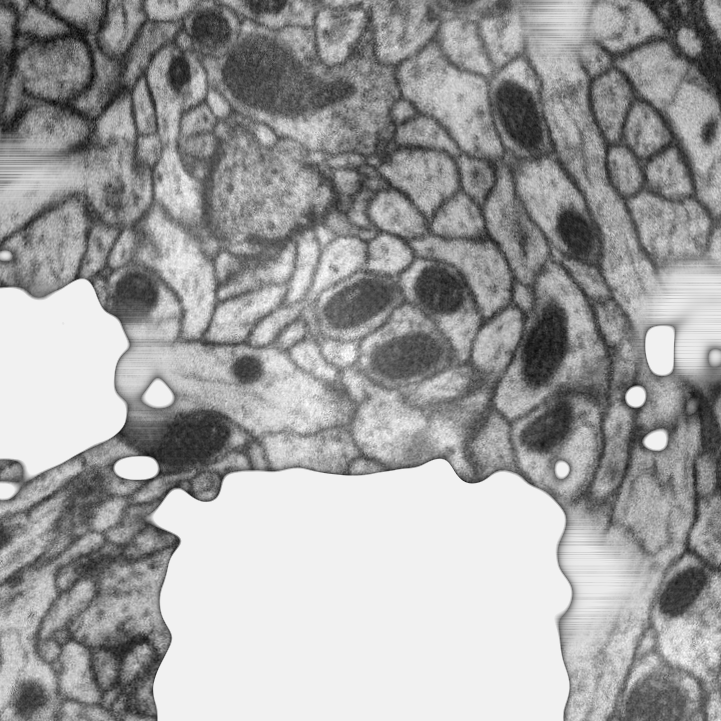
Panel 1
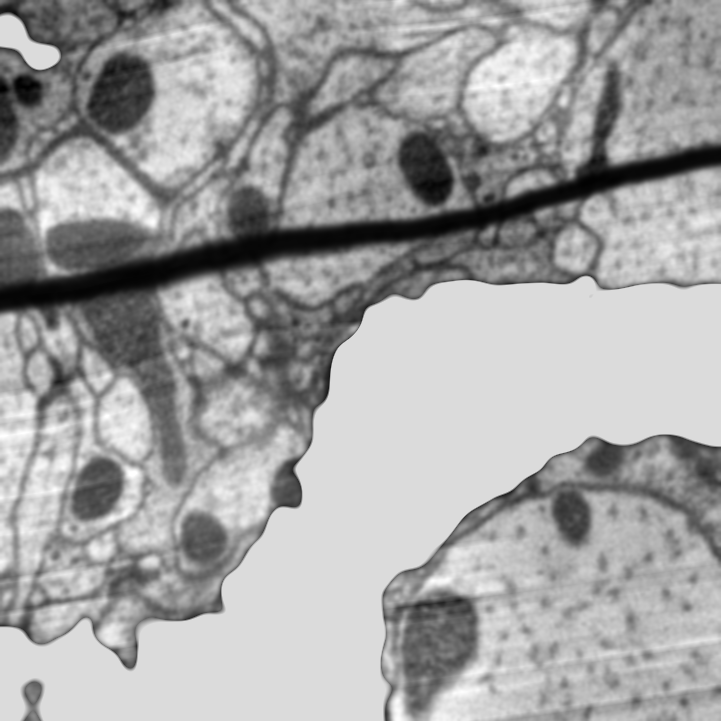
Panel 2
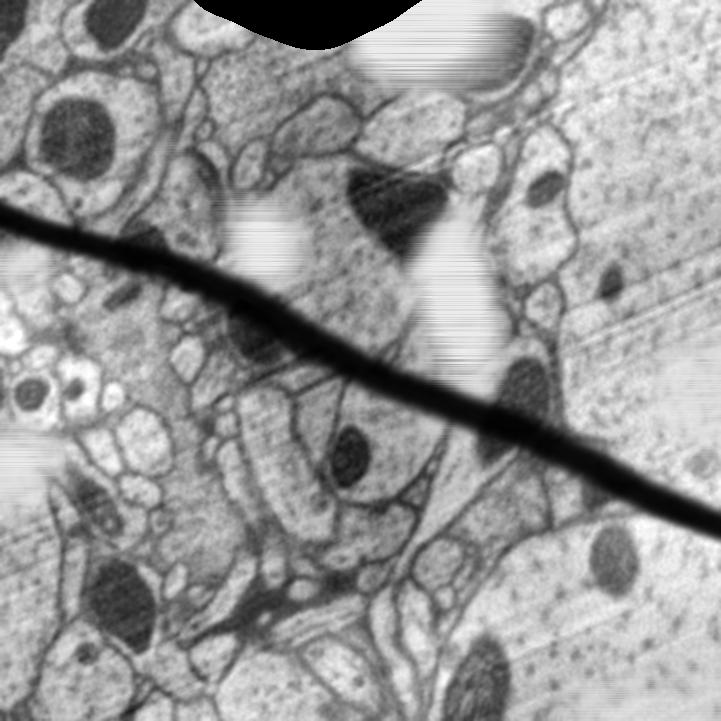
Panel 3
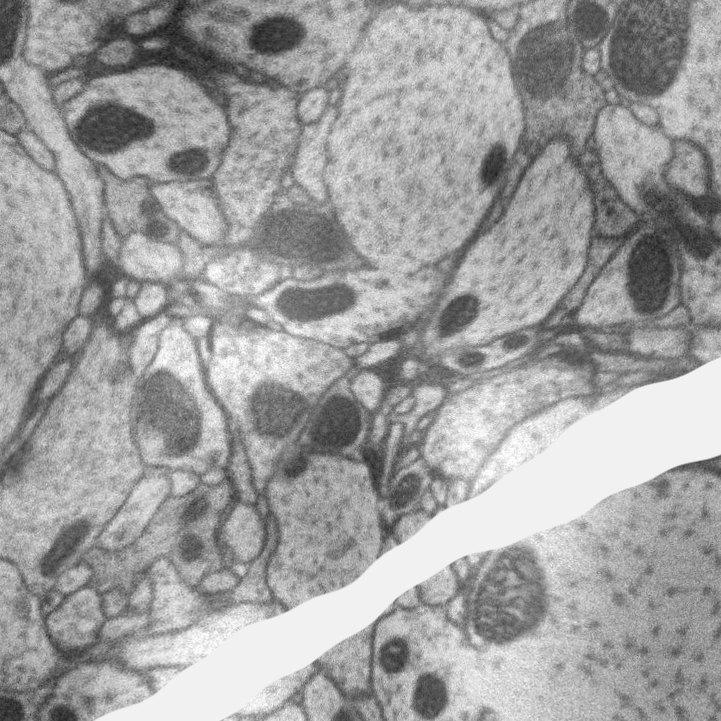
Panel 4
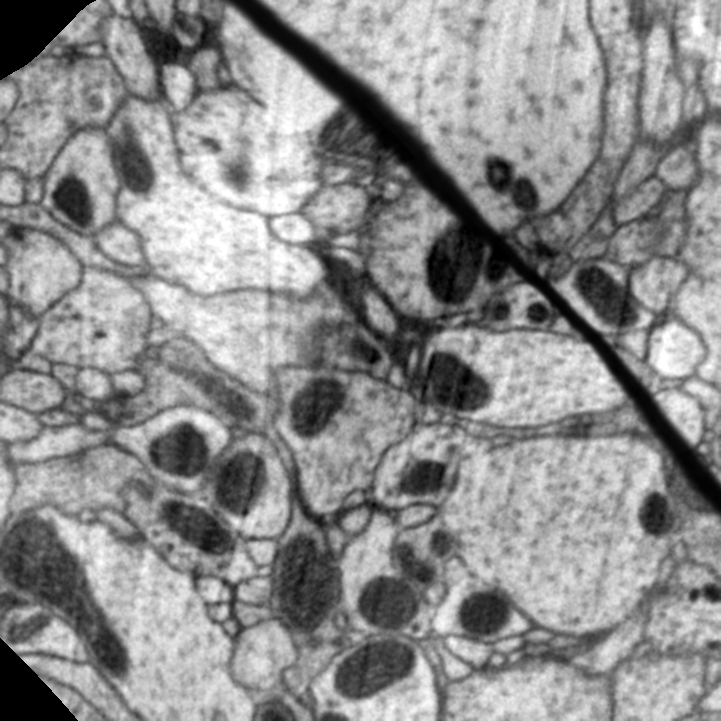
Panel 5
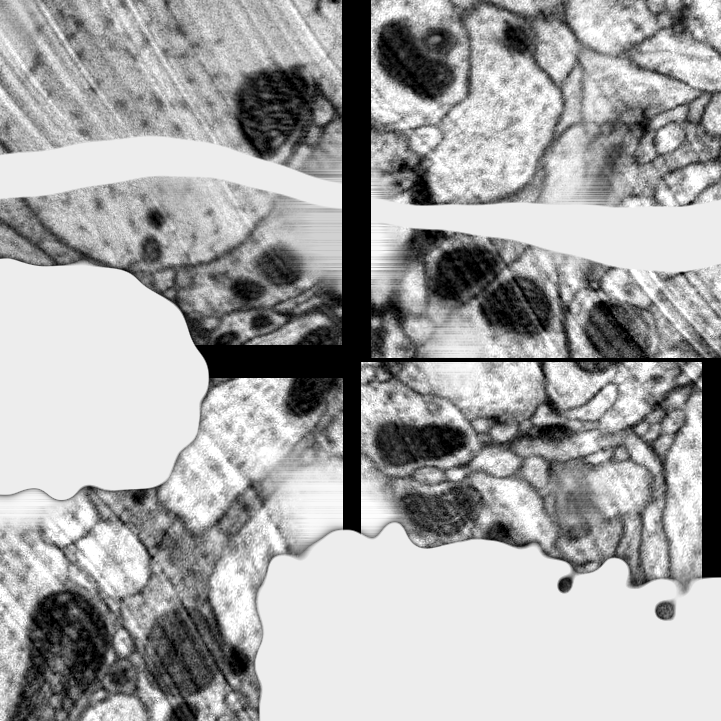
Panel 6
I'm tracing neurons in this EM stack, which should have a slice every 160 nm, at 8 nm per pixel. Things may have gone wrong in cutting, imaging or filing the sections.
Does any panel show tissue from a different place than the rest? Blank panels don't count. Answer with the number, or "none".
1

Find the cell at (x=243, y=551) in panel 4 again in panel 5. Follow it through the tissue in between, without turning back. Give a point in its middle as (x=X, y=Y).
(x=244, y=333)

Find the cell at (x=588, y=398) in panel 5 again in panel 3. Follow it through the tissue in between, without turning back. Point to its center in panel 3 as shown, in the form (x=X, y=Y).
(x=396, y=409)

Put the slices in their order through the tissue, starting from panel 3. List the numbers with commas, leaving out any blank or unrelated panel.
3, 2, 5, 6, 4

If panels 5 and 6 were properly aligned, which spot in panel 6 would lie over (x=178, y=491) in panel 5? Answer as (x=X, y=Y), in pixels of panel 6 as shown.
(x=666, y=320)

